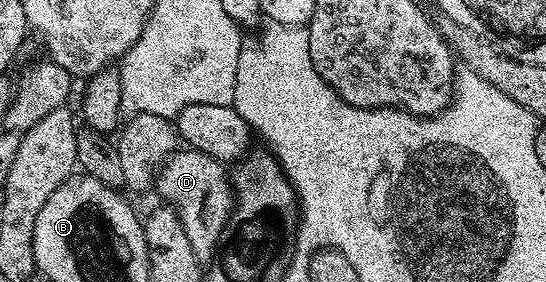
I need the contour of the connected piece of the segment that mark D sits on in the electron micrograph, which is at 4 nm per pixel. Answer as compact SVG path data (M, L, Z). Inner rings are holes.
M178 150L162 164L161 171L157 173L155 192L179 214L179 222L183 222L187 242L191 242L191 250L195 250L197 261L202 266L208 265L219 251L221 233L226 231L229 213L233 211L235 203L230 177L221 161L213 160L202 152Z

